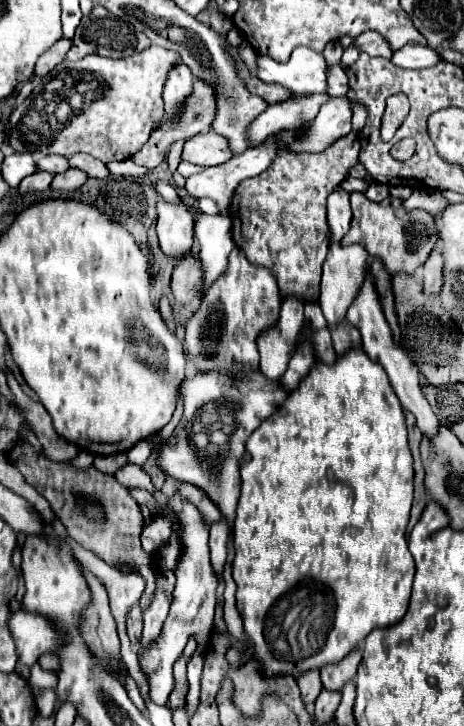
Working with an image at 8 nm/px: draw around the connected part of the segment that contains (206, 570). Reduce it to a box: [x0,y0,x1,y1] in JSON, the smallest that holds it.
[140,505,218,703]

